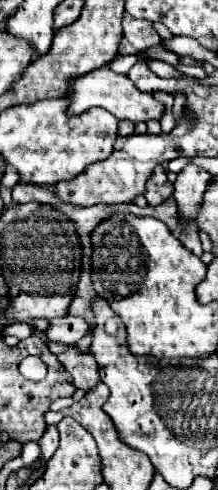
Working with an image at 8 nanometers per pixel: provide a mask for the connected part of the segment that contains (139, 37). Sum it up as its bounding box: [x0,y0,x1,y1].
[119,16,161,54]

